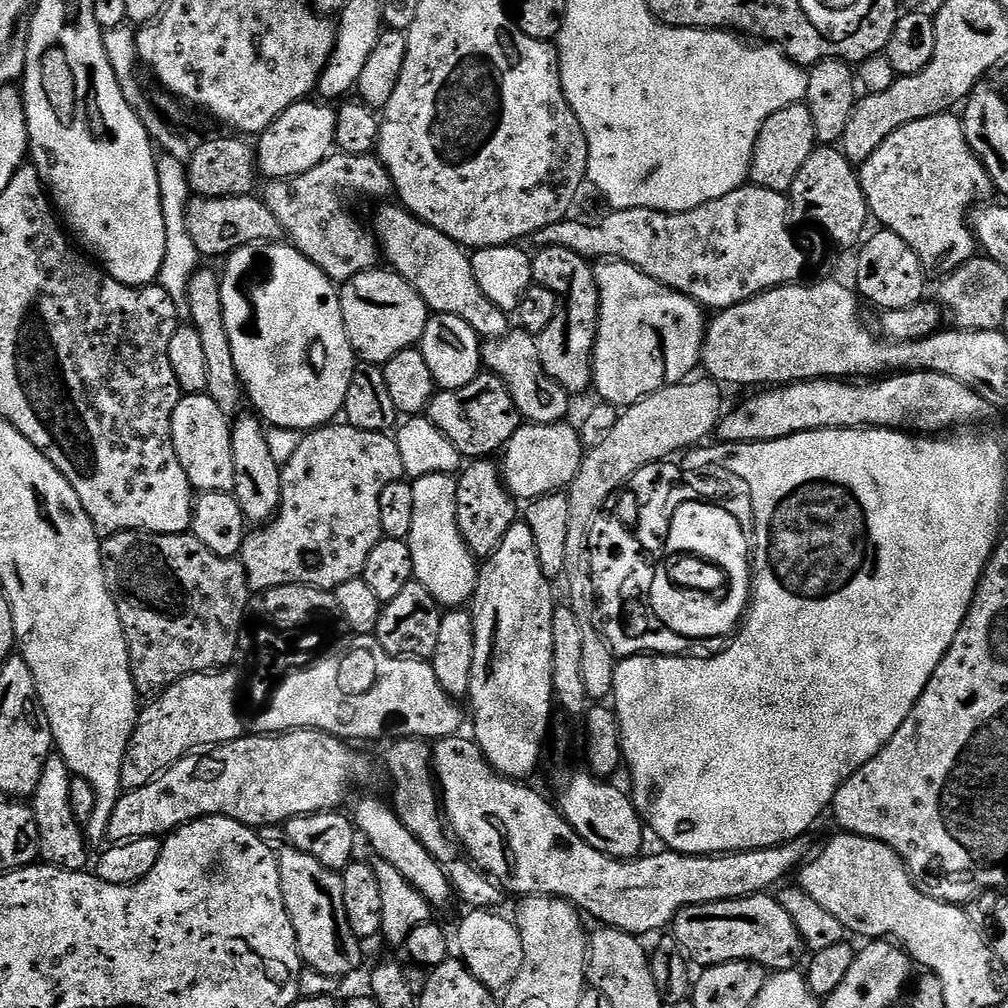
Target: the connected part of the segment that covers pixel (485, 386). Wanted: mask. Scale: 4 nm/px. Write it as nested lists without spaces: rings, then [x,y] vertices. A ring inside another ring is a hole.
[[[491,374],[476,376],[474,382],[470,382],[470,386],[462,386],[458,390],[437,391],[428,404],[426,416],[434,426],[438,426],[438,430],[442,430],[442,434],[446,434],[446,438],[450,438],[450,442],[454,442],[454,446],[464,458],[495,457],[507,446],[510,438],[514,438],[514,434],[520,429],[522,423],[520,411],[518,406],[514,406],[514,398],[506,382],[502,382],[502,378]]]

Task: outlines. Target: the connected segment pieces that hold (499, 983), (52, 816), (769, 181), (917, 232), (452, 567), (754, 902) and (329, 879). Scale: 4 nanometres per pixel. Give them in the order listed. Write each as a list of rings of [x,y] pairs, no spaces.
[[[471,909],[466,914],[458,928],[459,959],[489,990],[505,991],[522,968],[520,932],[509,917],[506,919],[489,909]]]
[[[59,754],[49,756],[42,770],[42,778],[38,778],[36,793],[30,798],[30,807],[38,822],[40,860],[52,868],[61,868],[64,872],[83,872],[89,867],[90,845],[81,821],[76,820],[74,810],[70,810],[72,777],[72,772]]]
[[[807,103],[791,104],[778,114],[770,114],[758,134],[758,142],[752,155],[750,180],[753,185],[785,194],[791,193],[798,170],[806,166],[806,158],[816,151],[818,141],[814,134],[814,118],[810,118]]]
[[[944,112],[941,116],[934,118],[922,118],[918,122],[910,122],[906,126],[902,126],[898,130],[894,130],[894,134],[890,134],[890,138],[886,138],[886,142],[882,142],[882,146],[878,146],[878,150],[874,150],[874,154],[870,154],[870,158],[866,158],[864,164],[859,165],[860,185],[868,199],[868,210],[873,221],[876,220],[881,229],[898,234],[898,238],[902,238],[902,242],[906,242],[906,246],[910,246],[918,254],[918,258],[922,262],[925,273],[932,272],[937,278],[949,276],[958,266],[962,266],[966,261],[971,260],[977,255],[978,245],[976,237],[970,227],[970,213],[981,202],[989,199],[988,195],[993,195],[994,189],[990,174],[986,174],[986,170],[982,166],[982,162],[974,154],[974,150],[970,150],[970,142],[966,142],[966,134],[964,133],[964,121],[959,115],[952,112]]]
[[[426,474],[411,481],[414,490],[414,522],[408,535],[414,562],[415,583],[426,586],[433,598],[445,609],[467,605],[476,593],[477,557],[466,546],[458,530],[456,513],[456,482],[452,474]]]
[[[772,894],[684,908],[672,921],[670,932],[689,961],[693,965],[700,964],[701,969],[731,960],[751,960],[753,964],[761,964],[765,970],[777,973],[795,969],[799,960],[803,961],[806,956],[798,926],[794,926],[790,914],[782,910],[779,899]]]
[[[284,846],[276,852],[278,874],[282,878],[282,898],[294,926],[300,947],[300,959],[305,965],[327,976],[345,978],[360,968],[362,942],[350,930],[342,902],[342,882],[339,872],[331,872],[322,862],[302,854],[302,850]]]

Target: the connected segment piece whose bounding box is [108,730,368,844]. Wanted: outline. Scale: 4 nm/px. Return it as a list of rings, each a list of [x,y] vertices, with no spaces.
[[[293,730],[283,734],[245,734],[228,744],[183,756],[157,780],[121,795],[118,806],[114,806],[114,818],[110,818],[108,840],[124,844],[143,836],[160,838],[204,816],[234,818],[259,830],[283,826],[306,814],[339,809],[348,796],[348,784],[368,772],[367,762],[348,748],[351,747],[339,736]]]

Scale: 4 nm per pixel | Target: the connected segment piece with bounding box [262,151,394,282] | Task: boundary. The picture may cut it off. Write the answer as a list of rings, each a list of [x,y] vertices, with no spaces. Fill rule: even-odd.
[[[337,151],[314,166],[314,170],[306,170],[306,174],[294,178],[265,183],[263,188],[264,204],[270,214],[278,218],[287,243],[314,262],[314,266],[318,266],[318,270],[325,272],[333,282],[353,280],[358,274],[377,267],[377,237],[360,225],[359,218],[352,213],[352,200],[359,196],[380,200],[383,196],[393,195],[392,179],[379,155]]]

